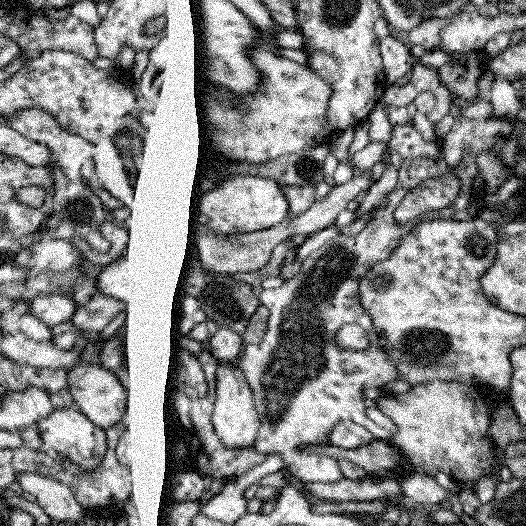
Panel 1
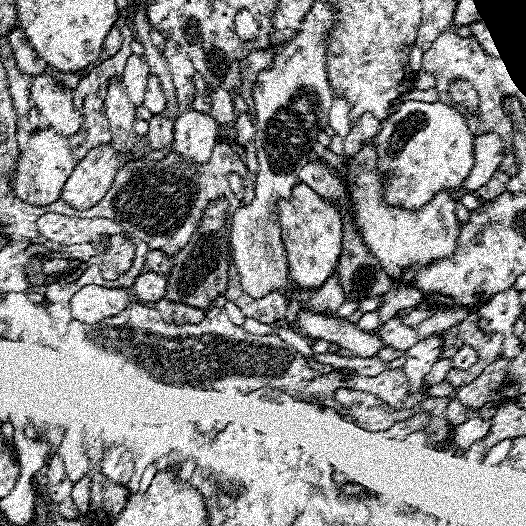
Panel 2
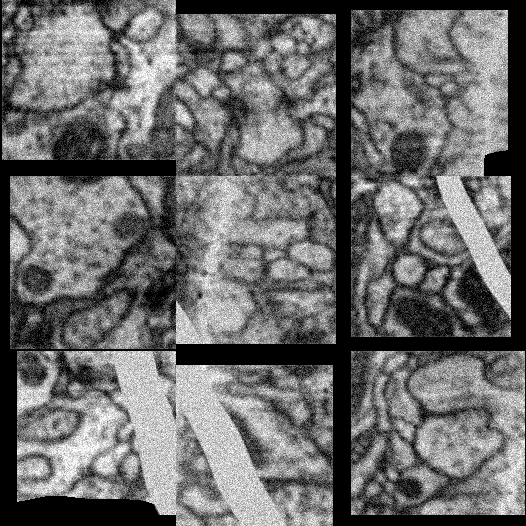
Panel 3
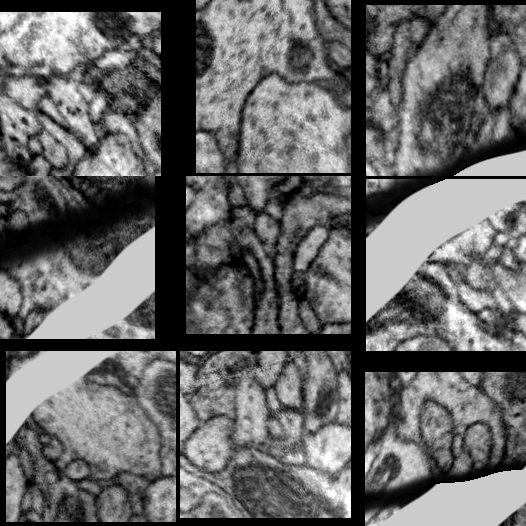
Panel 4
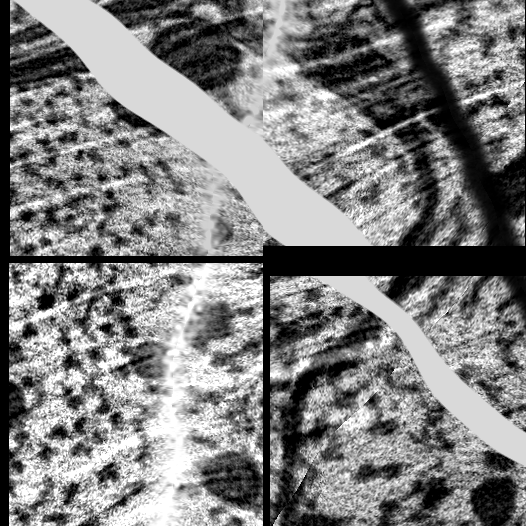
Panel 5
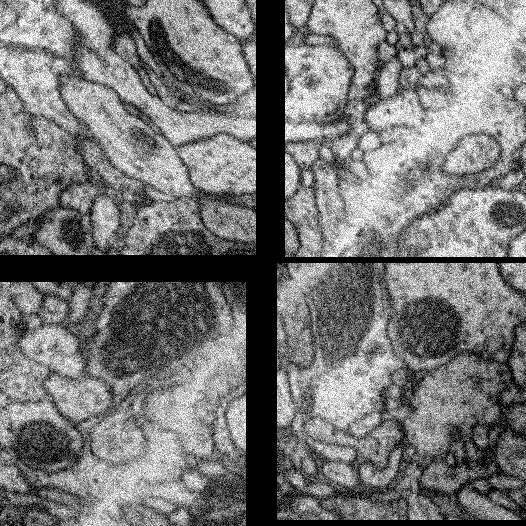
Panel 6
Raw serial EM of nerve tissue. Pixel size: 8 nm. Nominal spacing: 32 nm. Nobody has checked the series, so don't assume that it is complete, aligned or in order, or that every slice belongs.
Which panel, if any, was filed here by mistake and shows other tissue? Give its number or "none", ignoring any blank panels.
5

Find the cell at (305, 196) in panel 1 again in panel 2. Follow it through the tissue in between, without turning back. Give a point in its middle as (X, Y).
(328, 298)

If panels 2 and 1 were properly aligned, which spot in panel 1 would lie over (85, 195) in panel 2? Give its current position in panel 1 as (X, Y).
(110, 406)

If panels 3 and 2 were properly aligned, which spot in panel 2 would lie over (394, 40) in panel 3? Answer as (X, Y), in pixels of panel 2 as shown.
(435, 266)

